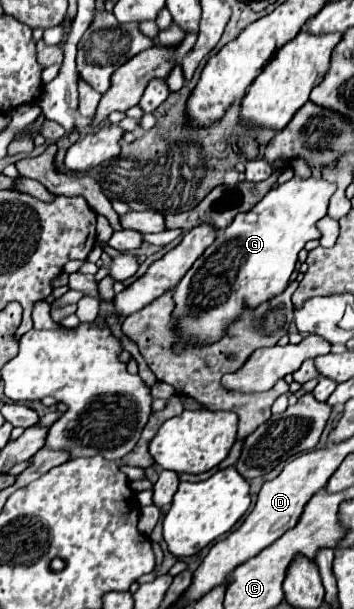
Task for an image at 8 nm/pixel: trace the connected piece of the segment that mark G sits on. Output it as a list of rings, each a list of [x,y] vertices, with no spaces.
[[[294,176],[286,184],[272,188],[252,210],[238,214],[228,228],[220,230],[212,246],[208,246],[174,288],[174,318],[182,338],[176,350],[182,350],[190,338],[196,338],[198,344],[216,342],[230,320],[236,320],[244,312],[244,302],[256,308],[256,304],[284,292],[298,252],[306,242],[320,240],[316,222],[326,216],[328,200],[334,192],[336,184],[332,182]]]

